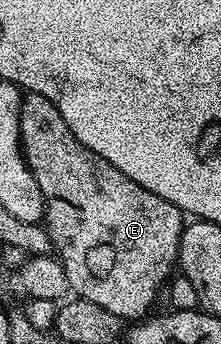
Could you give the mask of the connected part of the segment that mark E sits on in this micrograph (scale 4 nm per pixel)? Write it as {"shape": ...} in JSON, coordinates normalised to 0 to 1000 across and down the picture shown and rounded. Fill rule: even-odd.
{"shape":[[[131,270],[100,285],[86,387],[95,390],[95,439],[113,448],[113,474],[127,480],[131,497],[158,515],[158,526],[176,526],[176,549],[204,576],[204,634],[195,640],[195,657],[204,669],[222,674],[253,750],[271,753],[285,782],[303,794],[317,849],[326,849],[344,866],[425,878],[430,887],[457,890],[493,910],[543,919],[543,924],[566,933],[575,933],[575,927],[584,927],[579,933],[602,933],[624,922],[670,919],[683,904],[674,890],[706,875],[710,855],[719,855],[724,846],[733,855],[738,837],[769,808],[765,785],[774,785],[778,776],[787,785],[792,767],[801,765],[801,727],[810,724],[819,666],[828,657],[824,613],[792,596],[774,596],[774,584],[738,584],[738,573],[683,561],[683,549],[647,549],[647,538],[593,526],[593,515],[575,515],[575,503],[538,503],[538,491],[520,491],[520,480],[502,480],[502,468],[466,468],[466,456],[448,456],[448,445],[394,433],[394,422],[376,422],[339,398],[339,387],[321,387],[321,375],[303,375],[303,352],[285,352],[285,340],[267,340],[267,317],[249,317],[249,305],[231,305],[231,294],[213,294],[213,282]]]}

